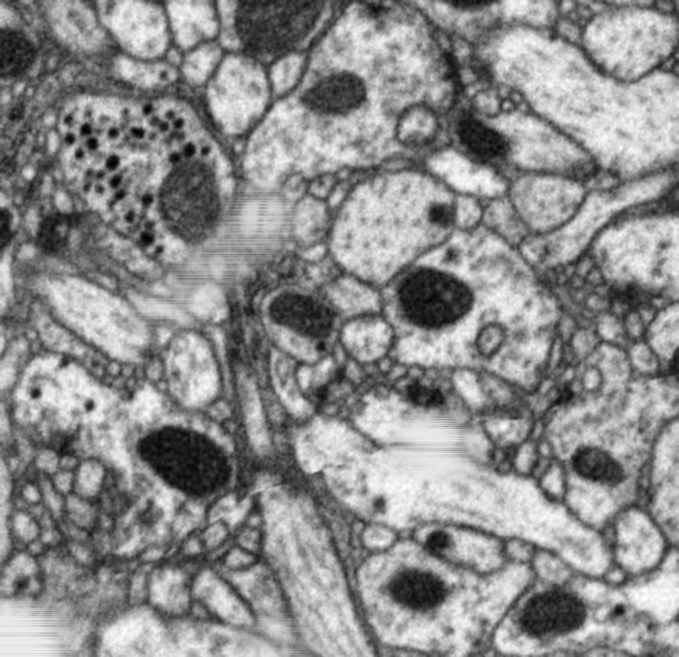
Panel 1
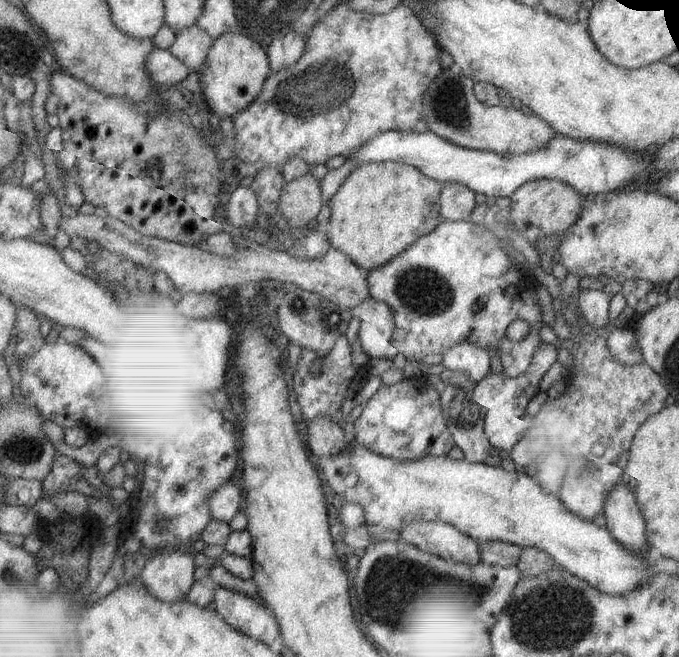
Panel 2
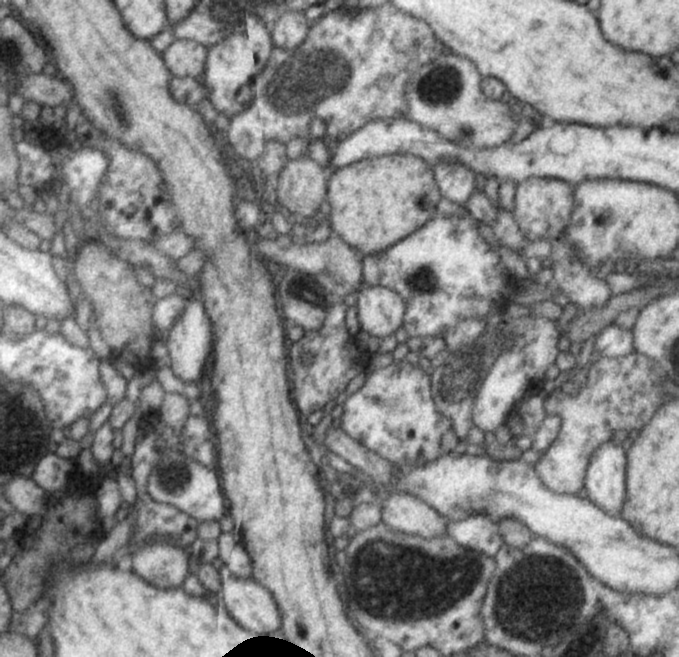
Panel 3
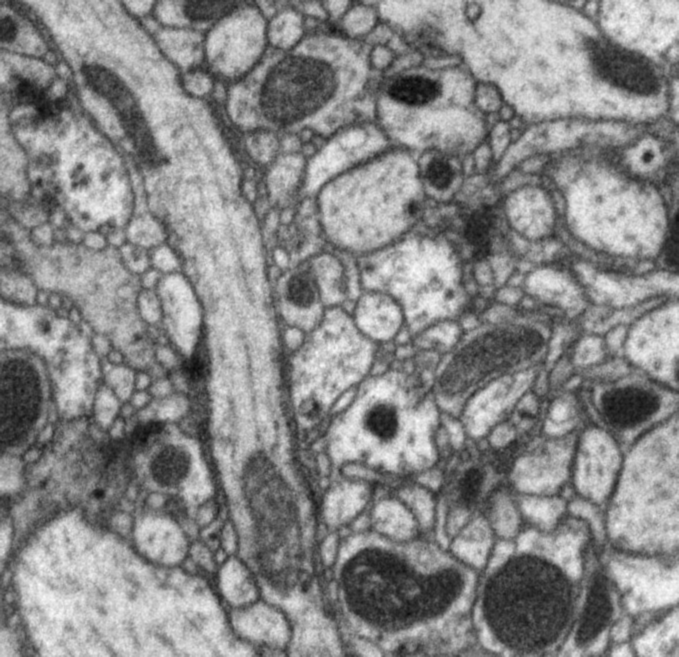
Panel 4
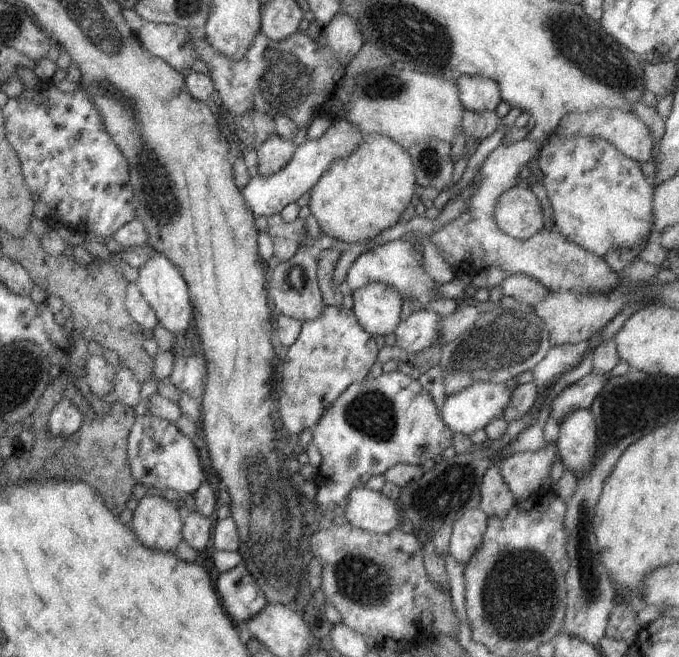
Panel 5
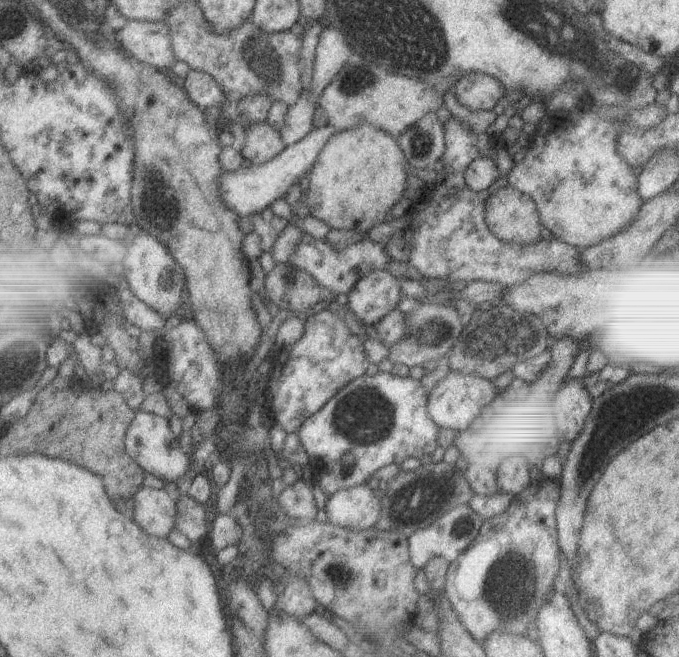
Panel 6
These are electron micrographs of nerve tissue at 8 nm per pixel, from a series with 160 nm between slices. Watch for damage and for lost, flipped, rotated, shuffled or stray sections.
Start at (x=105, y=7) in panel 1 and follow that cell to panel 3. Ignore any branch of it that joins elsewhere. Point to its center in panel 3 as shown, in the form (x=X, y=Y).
(x=140, y=4)

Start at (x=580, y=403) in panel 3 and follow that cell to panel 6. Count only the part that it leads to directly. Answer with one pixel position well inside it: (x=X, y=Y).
(x=512, y=476)

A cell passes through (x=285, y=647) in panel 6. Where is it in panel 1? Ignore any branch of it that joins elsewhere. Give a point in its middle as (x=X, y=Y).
(x=223, y=605)

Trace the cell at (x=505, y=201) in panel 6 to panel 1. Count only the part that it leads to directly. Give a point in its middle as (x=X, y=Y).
(x=544, y=201)

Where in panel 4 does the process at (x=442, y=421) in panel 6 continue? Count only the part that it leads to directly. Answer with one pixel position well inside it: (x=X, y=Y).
(x=494, y=402)

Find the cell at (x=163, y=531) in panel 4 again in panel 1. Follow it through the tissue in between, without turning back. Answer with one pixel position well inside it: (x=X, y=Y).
(x=168, y=592)

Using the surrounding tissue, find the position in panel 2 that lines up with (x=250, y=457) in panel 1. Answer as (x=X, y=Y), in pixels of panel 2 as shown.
(x=263, y=459)

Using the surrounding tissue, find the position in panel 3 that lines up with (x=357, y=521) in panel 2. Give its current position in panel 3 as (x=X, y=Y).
(x=351, y=506)

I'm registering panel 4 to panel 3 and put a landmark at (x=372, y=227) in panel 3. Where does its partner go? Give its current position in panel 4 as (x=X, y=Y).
(x=371, y=238)

